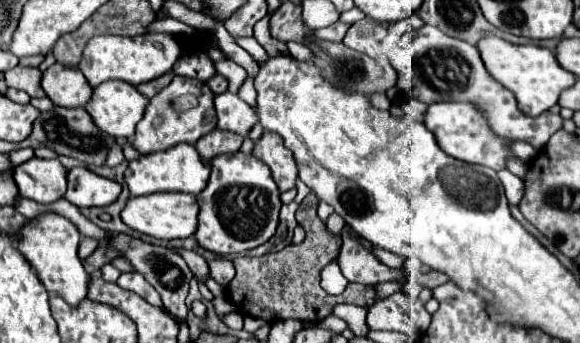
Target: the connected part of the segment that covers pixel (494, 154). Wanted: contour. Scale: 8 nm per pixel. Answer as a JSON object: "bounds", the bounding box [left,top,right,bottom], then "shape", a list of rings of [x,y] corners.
{"bounds":[424,103,512,169],"shape":[[[434,103],[428,107],[424,125],[434,133],[438,145],[446,151],[446,155],[466,161],[466,163],[478,163],[490,169],[504,169],[506,157],[512,155],[508,149],[508,139],[496,137],[494,131],[490,131],[490,125],[480,109],[472,109],[470,103]]]}

